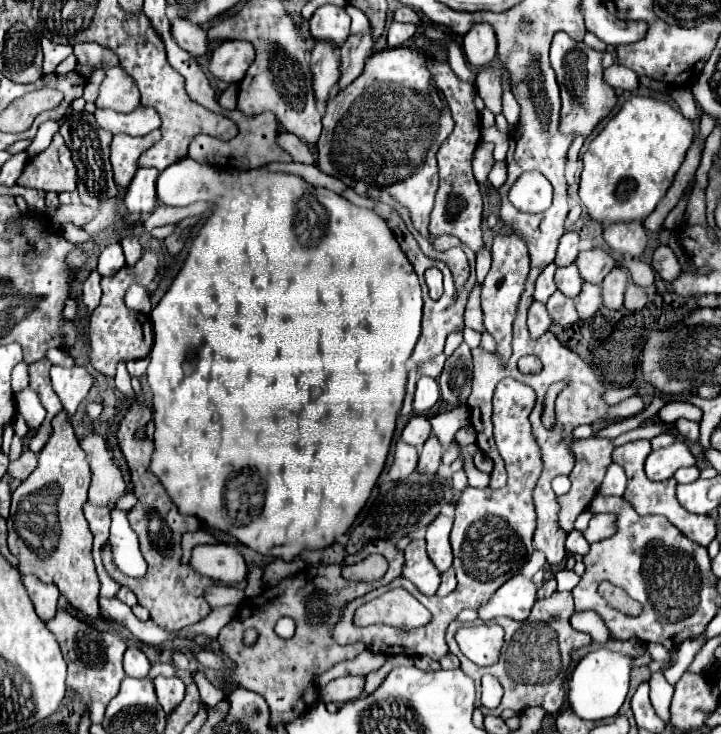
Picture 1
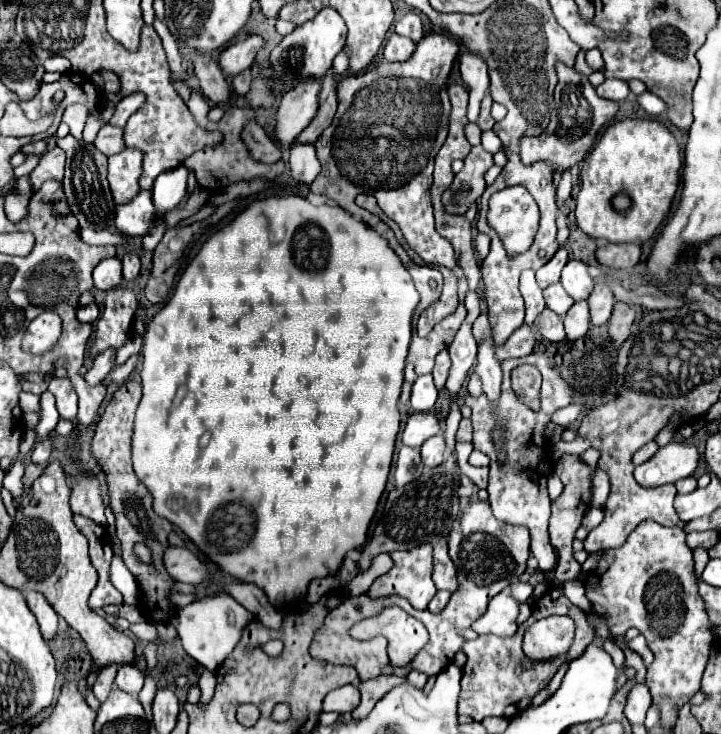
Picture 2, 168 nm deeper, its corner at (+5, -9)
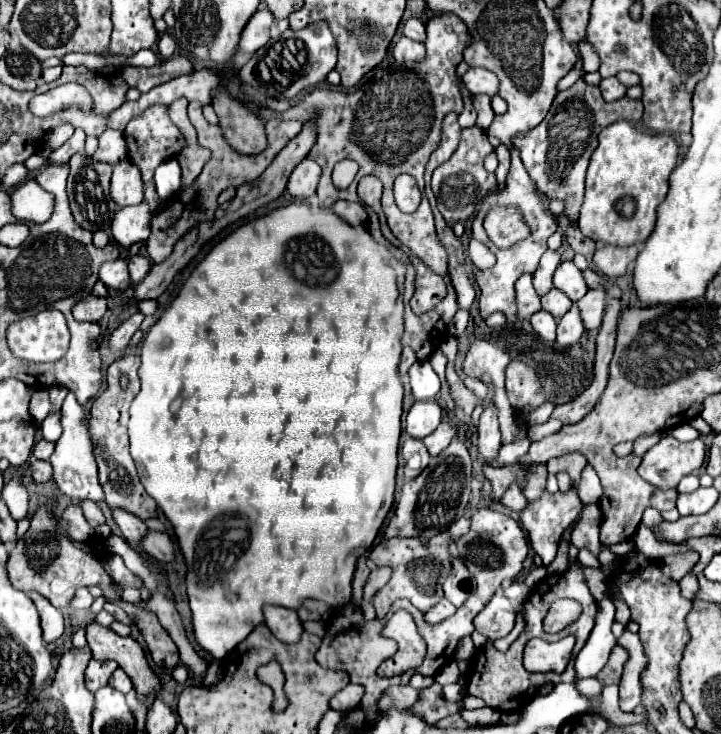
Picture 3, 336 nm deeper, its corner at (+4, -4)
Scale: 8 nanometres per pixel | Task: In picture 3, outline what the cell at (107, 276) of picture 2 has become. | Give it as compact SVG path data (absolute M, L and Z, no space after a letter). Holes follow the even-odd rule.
M116 259L116 261L102 263L100 265L100 281L106 287L114 289L114 291L126 291L132 285L126 261L124 259Z

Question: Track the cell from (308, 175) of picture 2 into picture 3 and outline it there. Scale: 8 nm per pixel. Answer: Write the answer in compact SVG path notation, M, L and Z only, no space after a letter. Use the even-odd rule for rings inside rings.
M306 157L296 165L288 179L288 191L294 199L308 199L316 193L316 183L320 179L320 165Z

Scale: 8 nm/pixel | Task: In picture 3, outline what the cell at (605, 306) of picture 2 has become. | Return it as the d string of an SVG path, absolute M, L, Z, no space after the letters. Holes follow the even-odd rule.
M590 289L580 301L580 315L586 329L598 329L602 325L604 309L606 309L606 293L604 289Z

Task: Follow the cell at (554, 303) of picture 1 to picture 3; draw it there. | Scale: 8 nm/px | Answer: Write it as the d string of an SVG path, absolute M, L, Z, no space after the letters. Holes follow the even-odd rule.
M538 311L538 313L534 313L532 315L532 319L530 319L530 323L532 323L532 327L534 327L534 331L542 337L542 339L546 339L546 341L556 341L556 319L548 313L548 311Z

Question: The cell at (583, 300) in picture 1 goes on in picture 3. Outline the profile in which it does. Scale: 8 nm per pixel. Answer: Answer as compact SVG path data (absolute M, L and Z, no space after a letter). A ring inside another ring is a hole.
M574 303L570 307L570 311L558 321L558 337L556 337L556 341L560 345L568 347L568 345L574 345L582 337L582 333L584 333L582 317L578 313L578 305Z

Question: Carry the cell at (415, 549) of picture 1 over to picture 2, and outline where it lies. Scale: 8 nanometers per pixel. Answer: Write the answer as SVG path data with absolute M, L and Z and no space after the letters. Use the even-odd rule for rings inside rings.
M425 544L425 546L417 546L413 550L403 550L403 552L393 552L391 554L393 558L393 566L389 572L385 572L383 576L379 576L371 588L369 588L369 598L377 600L377 598L383 598L383 596L401 596L401 598L407 598L411 602L413 608L417 610L425 610L427 604L431 602L431 598L437 594L437 588L435 588L435 582L433 582L433 546L431 544Z

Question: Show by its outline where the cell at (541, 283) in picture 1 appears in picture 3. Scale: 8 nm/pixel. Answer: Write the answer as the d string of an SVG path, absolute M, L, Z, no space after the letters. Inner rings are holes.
M524 273L516 283L516 301L518 301L518 317L530 319L536 311L542 309L540 297L532 285L532 275Z

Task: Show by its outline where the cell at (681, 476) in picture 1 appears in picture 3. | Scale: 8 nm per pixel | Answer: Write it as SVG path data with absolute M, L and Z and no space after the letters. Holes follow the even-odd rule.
M686 475L680 483L678 483L678 493L692 493L696 491L698 485L698 475Z

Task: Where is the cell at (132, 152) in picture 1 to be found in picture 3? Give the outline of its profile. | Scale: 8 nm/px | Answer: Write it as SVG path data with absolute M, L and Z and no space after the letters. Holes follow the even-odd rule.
M122 159L118 165L114 165L112 183L110 183L110 197L120 207L138 205L144 199L142 173L130 159Z

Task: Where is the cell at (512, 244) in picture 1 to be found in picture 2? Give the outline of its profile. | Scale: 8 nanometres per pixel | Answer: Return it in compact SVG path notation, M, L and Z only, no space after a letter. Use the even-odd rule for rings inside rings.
M487 338L485 342L479 344L479 356L475 364L475 374L481 378L483 394L487 396L489 402L497 402L501 394L501 364L493 358L493 338Z

